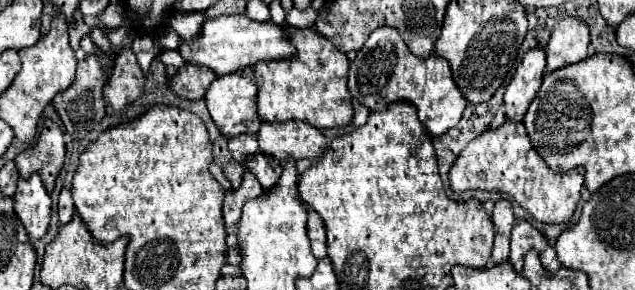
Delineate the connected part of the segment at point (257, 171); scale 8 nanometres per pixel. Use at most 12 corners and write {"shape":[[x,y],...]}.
{"shape":[[254,159],[250,171],[262,189],[276,187],[282,167],[276,159]]}

